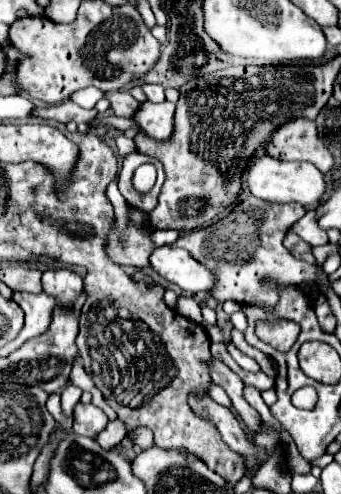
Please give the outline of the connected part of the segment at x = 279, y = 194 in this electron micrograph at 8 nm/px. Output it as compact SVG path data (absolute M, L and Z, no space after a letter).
M254 156L248 166L248 190L260 200L272 202L298 202L312 208L324 194L324 176L310 162L284 162L272 156Z

